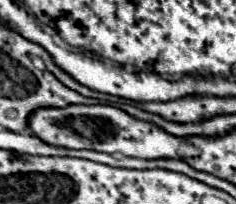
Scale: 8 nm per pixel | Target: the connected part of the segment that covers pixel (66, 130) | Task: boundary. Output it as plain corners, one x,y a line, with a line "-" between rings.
69,104
63,108
37,108
31,112
27,120
29,130
39,136
49,146
63,146
63,148
91,148
99,152
119,152
123,156
135,158
181,158
179,146
183,138
175,138
161,128
135,120
113,106
83,106
83,104

